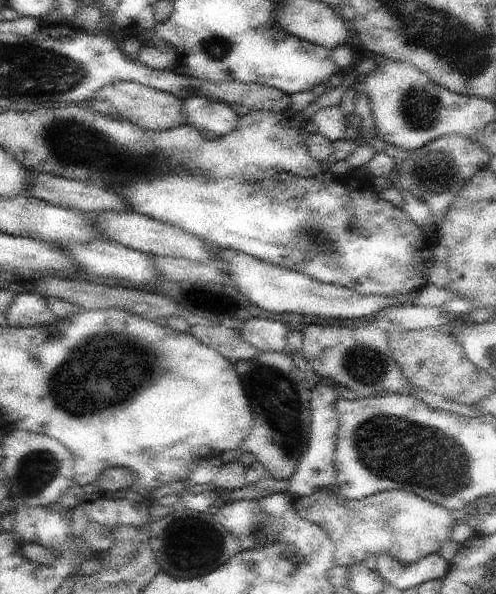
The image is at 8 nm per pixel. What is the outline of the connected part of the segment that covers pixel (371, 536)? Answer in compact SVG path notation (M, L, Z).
M320 489L304 498L293 498L298 514L318 525L329 536L334 545L335 563L348 568L357 562L364 562L369 553L378 557L381 552L389 552L403 565L415 565L426 555L439 552L440 547L449 541L453 527L460 521L453 518L451 511L442 505L426 500L405 490L383 490L362 500L350 500L343 495L336 496L328 489Z

